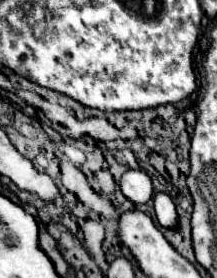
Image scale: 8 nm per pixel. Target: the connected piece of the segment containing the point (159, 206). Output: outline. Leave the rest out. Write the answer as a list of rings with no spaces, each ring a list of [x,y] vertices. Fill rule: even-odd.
[[[157,193],[153,197],[153,207],[155,207],[155,215],[157,215],[159,225],[171,227],[171,229],[177,227],[177,211],[175,211],[175,205],[167,193]]]

